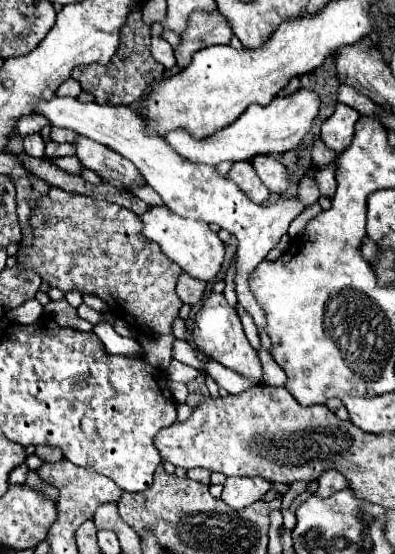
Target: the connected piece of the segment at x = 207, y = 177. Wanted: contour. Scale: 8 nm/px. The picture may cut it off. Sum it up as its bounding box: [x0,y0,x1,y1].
[36,97,306,329]

